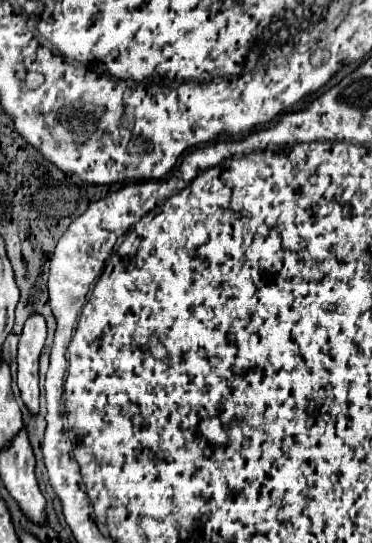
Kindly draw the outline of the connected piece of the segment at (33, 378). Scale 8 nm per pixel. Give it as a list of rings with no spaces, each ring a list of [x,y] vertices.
[[[31,314],[23,326],[17,352],[17,386],[31,414],[39,412],[39,354],[45,346],[47,324],[41,314]]]

